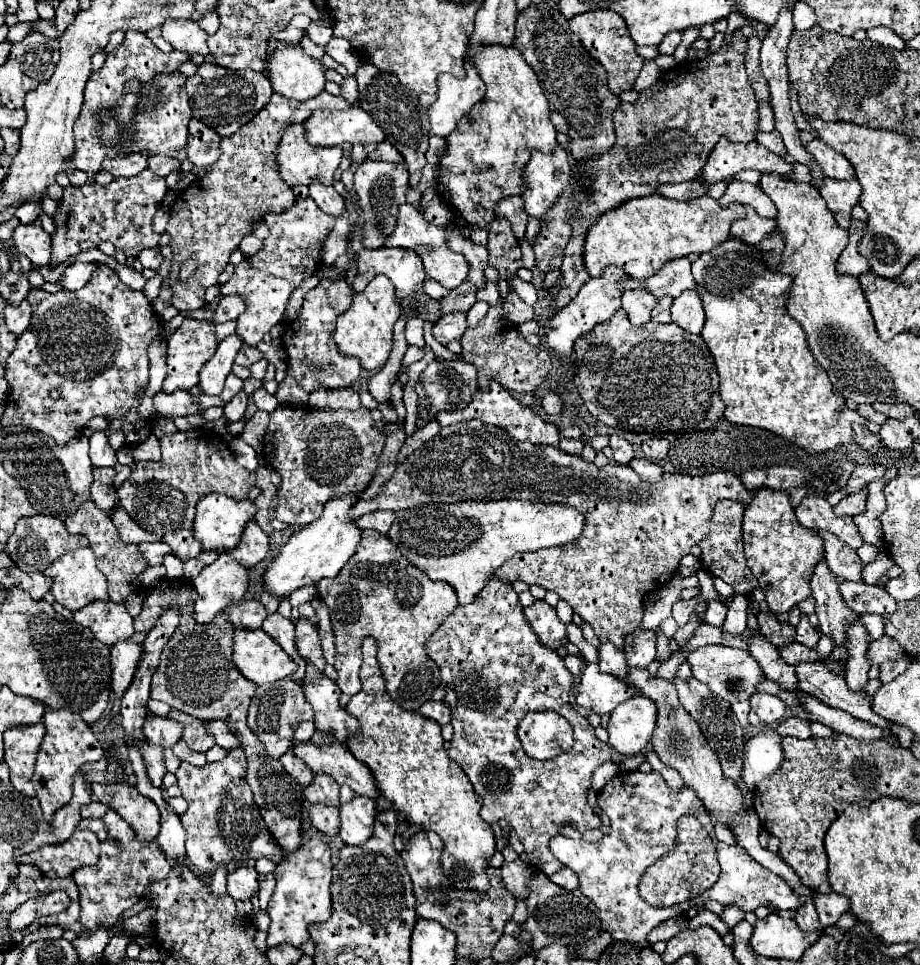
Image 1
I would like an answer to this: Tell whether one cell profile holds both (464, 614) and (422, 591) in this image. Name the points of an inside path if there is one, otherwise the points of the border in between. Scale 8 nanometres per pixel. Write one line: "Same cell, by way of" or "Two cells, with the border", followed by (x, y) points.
Two cells, with the border (441, 685), (439, 666), (434, 662), (434, 659), (429, 657), (428, 652), (425, 651), (426, 640), (454, 611), (454, 608), (458, 607), (458, 604)

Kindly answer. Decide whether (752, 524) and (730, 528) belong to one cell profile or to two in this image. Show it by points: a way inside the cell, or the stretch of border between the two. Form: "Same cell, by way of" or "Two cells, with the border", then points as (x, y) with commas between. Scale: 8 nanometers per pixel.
Two cells, with the border (744, 504), (742, 522), (744, 554), (747, 567), (749, 567), (755, 579), (759, 582), (760, 587)

